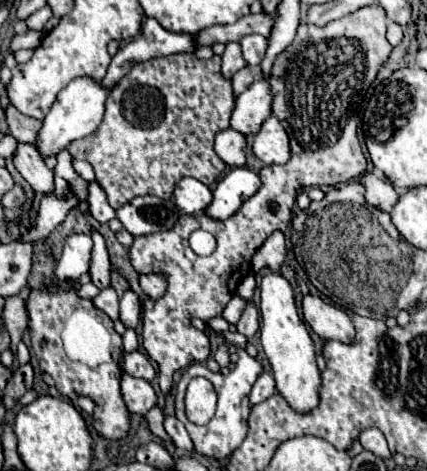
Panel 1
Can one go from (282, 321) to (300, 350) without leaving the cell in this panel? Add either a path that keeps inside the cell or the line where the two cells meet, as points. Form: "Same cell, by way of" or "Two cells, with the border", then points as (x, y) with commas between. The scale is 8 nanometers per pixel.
Same cell, by way of (295, 335)

